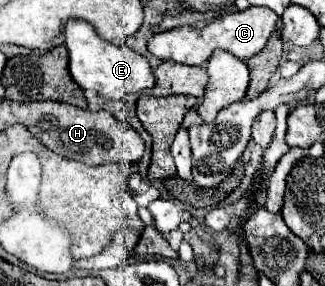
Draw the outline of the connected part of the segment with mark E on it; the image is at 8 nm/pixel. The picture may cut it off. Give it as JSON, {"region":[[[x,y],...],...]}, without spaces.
{"region":[[[68,19],[64,27],[66,47],[70,53],[70,75],[82,87],[96,91],[106,99],[124,99],[128,93],[142,93],[154,87],[150,63],[128,45],[114,45],[96,35],[96,29],[80,19]]]}

